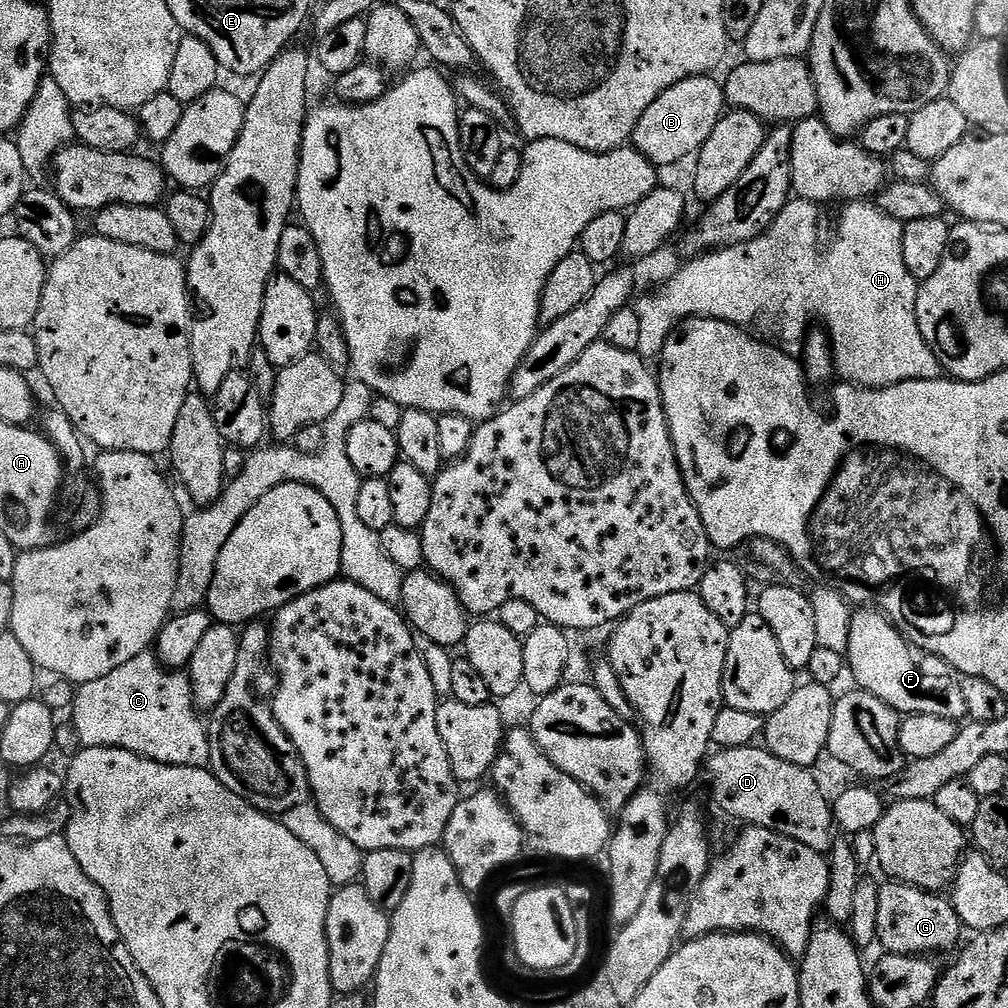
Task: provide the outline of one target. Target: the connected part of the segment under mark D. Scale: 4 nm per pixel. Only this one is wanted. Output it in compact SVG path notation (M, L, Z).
M749 746L746 748L722 748L713 751L706 760L706 776L708 784L716 795L716 804L728 816L737 816L745 820L745 825L754 828L774 830L786 838L794 838L794 842L802 842L810 846L810 850L827 853L832 844L834 821L832 805L829 797L824 797L820 784L811 775L809 769L794 766L790 762L782 762L774 753L763 746Z

